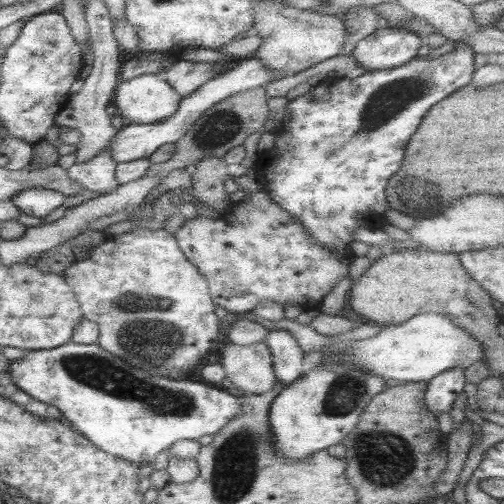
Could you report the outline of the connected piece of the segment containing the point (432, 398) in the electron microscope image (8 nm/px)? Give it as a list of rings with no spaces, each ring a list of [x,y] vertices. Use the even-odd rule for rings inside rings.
[[[454,367],[426,382],[425,405],[434,416],[450,412],[456,398],[464,393],[464,372],[464,367]]]

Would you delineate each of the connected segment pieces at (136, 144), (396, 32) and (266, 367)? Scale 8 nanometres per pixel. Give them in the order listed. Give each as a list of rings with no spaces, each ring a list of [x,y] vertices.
[[[254,56],[237,61],[230,69],[227,69],[216,78],[210,78],[210,81],[207,81],[200,88],[194,90],[194,93],[191,93],[188,97],[182,97],[180,105],[178,105],[178,110],[176,110],[176,113],[172,117],[160,123],[124,123],[122,130],[116,132],[116,135],[109,144],[114,162],[123,164],[139,159],[149,159],[161,146],[182,138],[208,108],[216,106],[218,102],[222,102],[226,98],[231,98],[234,94],[238,94],[238,92],[265,86],[269,82],[272,82],[272,77],[271,70],[267,68],[264,62]]]
[[[387,26],[359,40],[350,55],[363,69],[386,70],[418,58],[416,55],[423,42],[418,33]]]
[[[260,341],[248,346],[226,343],[219,346],[219,364],[232,382],[235,393],[264,394],[273,389],[277,378],[268,345]]]

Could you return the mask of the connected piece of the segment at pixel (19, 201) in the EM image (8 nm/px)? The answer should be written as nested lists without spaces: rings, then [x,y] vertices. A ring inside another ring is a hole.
[[[36,187],[23,188],[23,191],[14,196],[11,201],[20,208],[22,214],[25,212],[28,216],[43,219],[52,210],[62,206],[65,197],[61,192]]]

